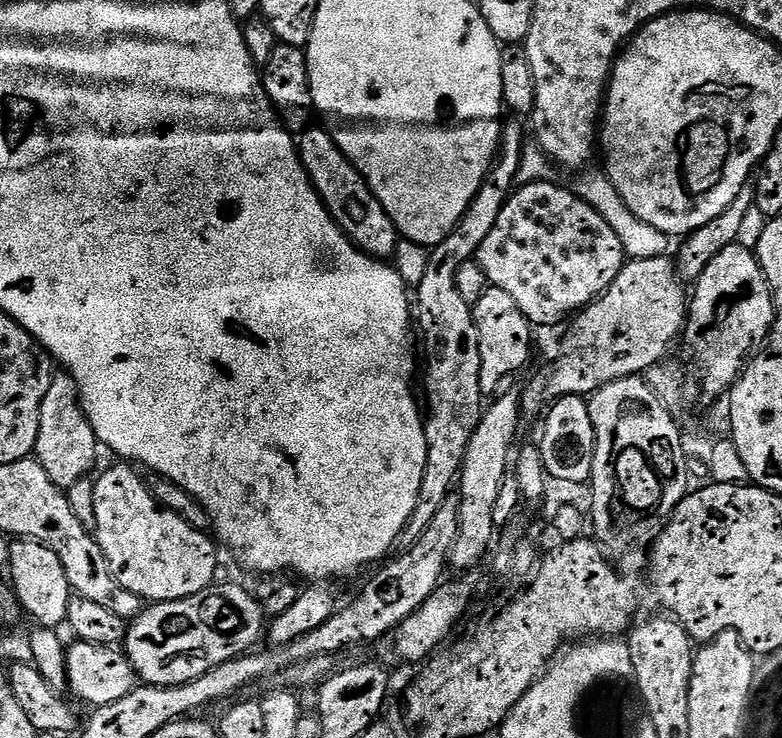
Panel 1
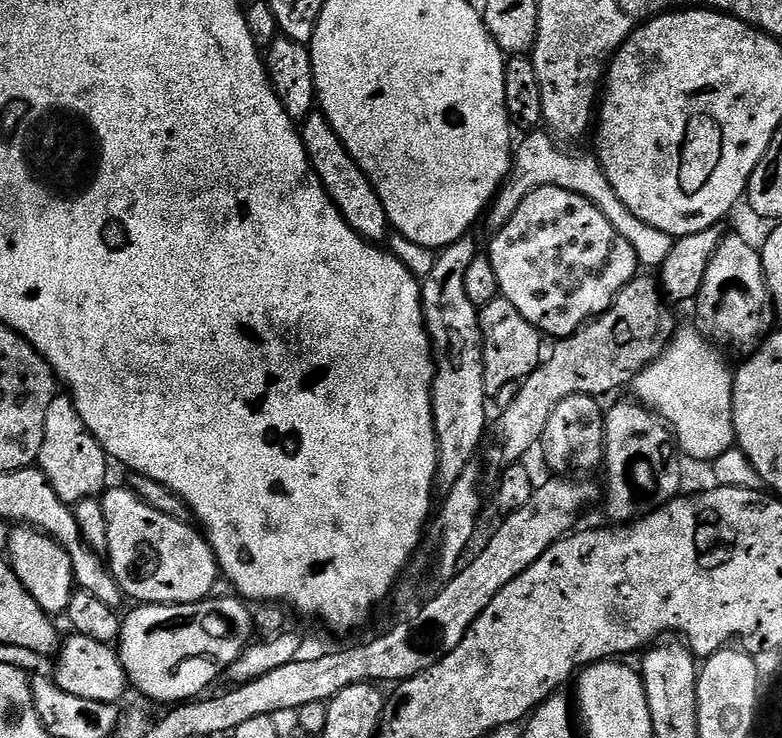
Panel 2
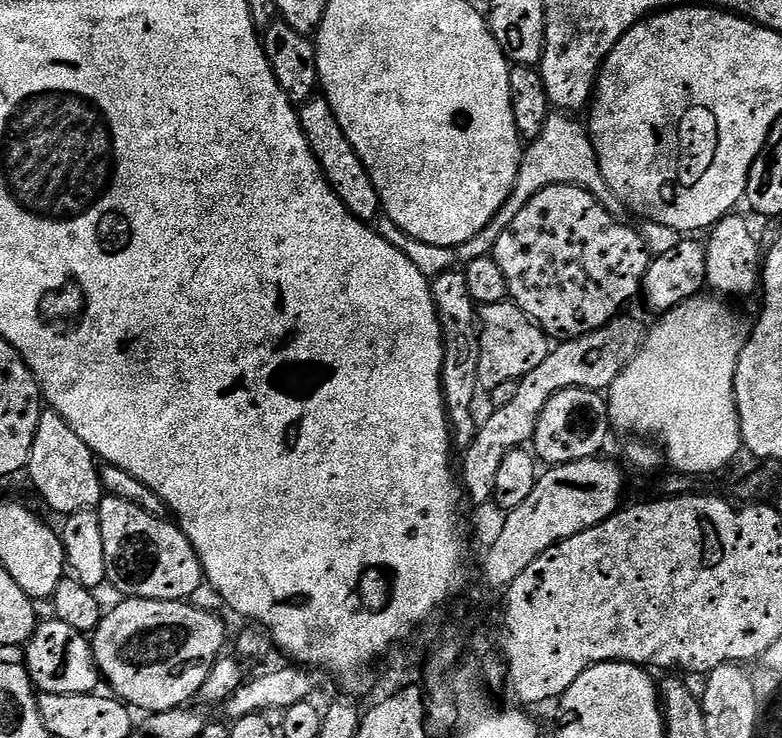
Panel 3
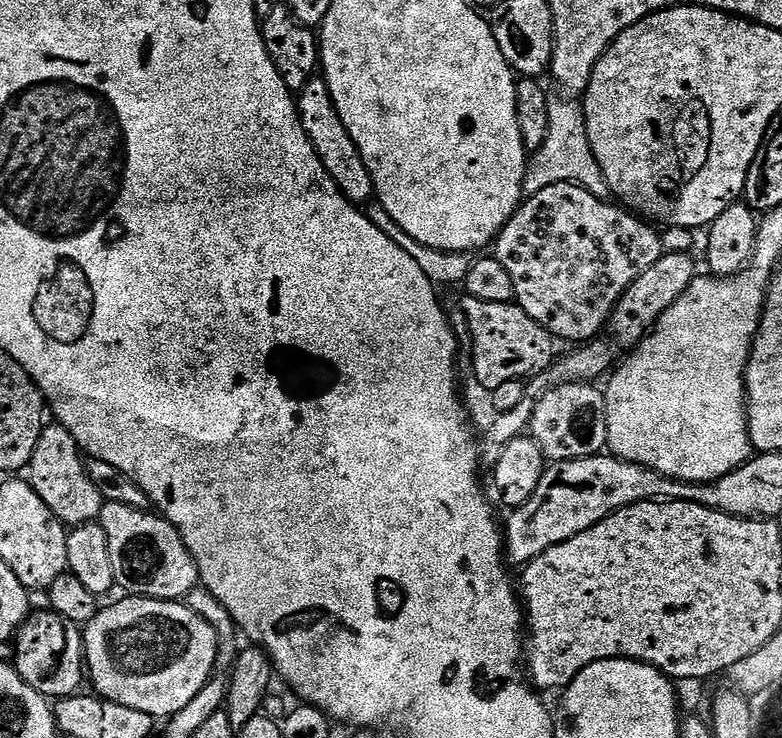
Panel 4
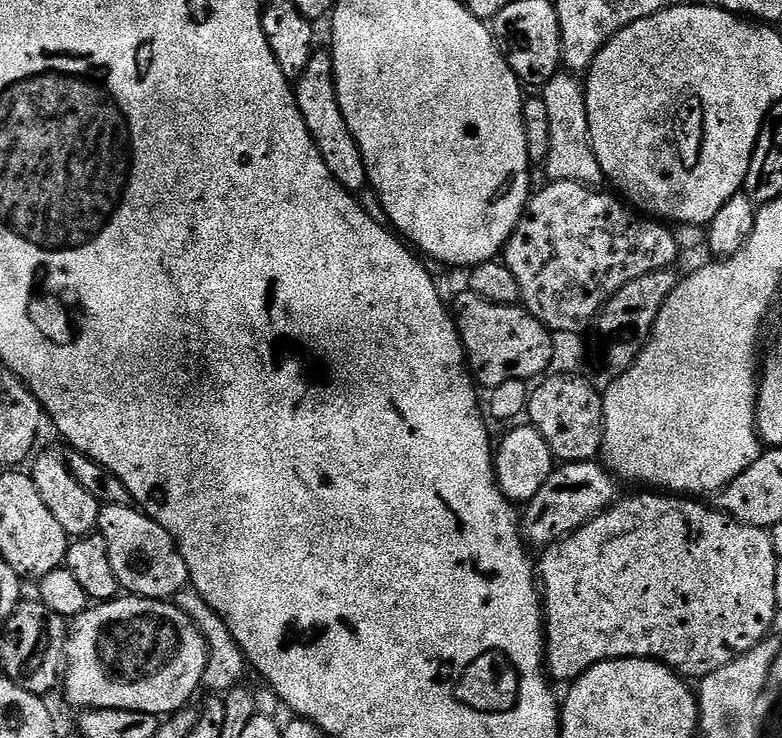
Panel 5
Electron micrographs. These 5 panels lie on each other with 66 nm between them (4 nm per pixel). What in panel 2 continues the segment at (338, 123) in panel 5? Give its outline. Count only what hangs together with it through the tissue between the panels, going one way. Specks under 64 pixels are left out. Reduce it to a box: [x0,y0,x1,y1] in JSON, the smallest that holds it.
[299,111,390,242]

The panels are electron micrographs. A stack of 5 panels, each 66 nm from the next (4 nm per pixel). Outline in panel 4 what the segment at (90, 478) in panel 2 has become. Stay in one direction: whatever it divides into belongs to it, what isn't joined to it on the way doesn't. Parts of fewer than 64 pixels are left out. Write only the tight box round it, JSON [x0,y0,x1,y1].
[26,423,105,526]

